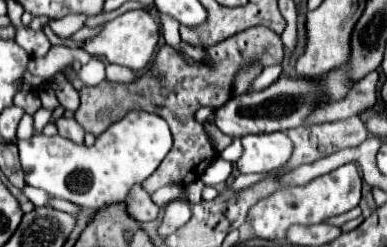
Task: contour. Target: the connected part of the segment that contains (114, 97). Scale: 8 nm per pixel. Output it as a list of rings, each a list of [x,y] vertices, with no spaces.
[[[259,25],[259,27],[251,27],[247,31],[241,31],[217,45],[207,47],[205,53],[211,63],[197,61],[193,65],[187,65],[185,59],[171,45],[163,45],[163,47],[159,47],[149,71],[145,71],[133,83],[103,81],[95,87],[83,87],[79,91],[81,105],[75,111],[75,119],[79,121],[79,125],[85,131],[91,131],[93,135],[99,135],[101,131],[105,131],[109,125],[119,121],[131,109],[143,109],[143,111],[157,113],[169,123],[171,133],[173,133],[173,147],[169,151],[169,155],[163,159],[163,163],[143,183],[147,193],[153,193],[159,187],[165,187],[171,183],[189,185],[203,175],[203,171],[215,159],[217,151],[215,151],[211,139],[207,137],[203,125],[193,119],[195,111],[199,107],[213,107],[211,103],[227,103],[233,95],[235,75],[247,65],[249,58],[250,61],[257,59],[261,63],[261,67],[281,63],[283,61],[283,43],[281,43],[281,35],[277,35],[269,27]]]

